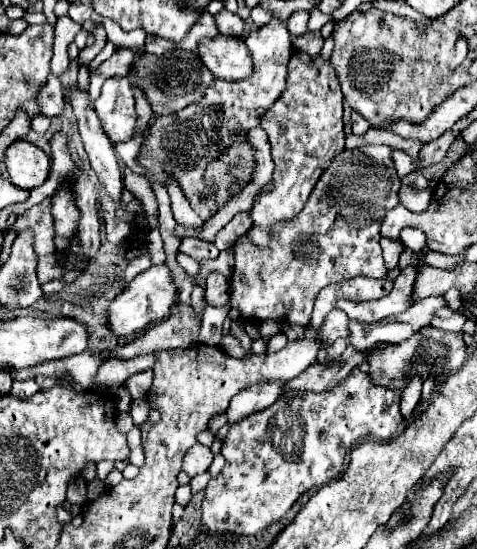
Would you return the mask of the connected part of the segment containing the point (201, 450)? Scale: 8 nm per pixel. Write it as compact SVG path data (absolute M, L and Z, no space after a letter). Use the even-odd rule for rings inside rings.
M194 444L190 448L190 452L186 452L186 456L184 456L182 470L188 476L198 476L198 474L202 474L202 472L206 472L210 468L212 460L214 460L214 454L212 454L210 448L206 448L202 444Z

